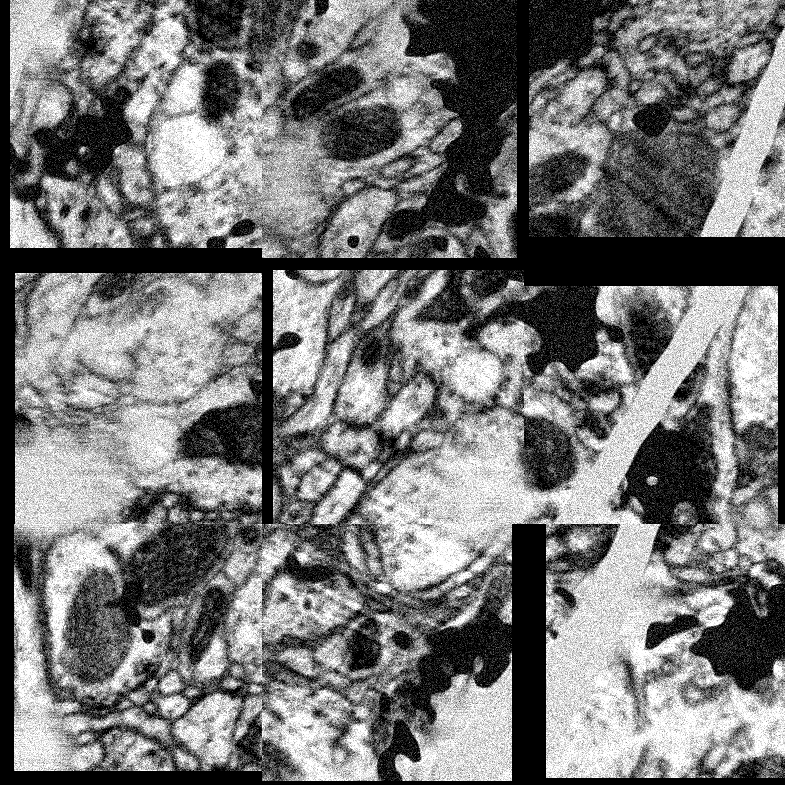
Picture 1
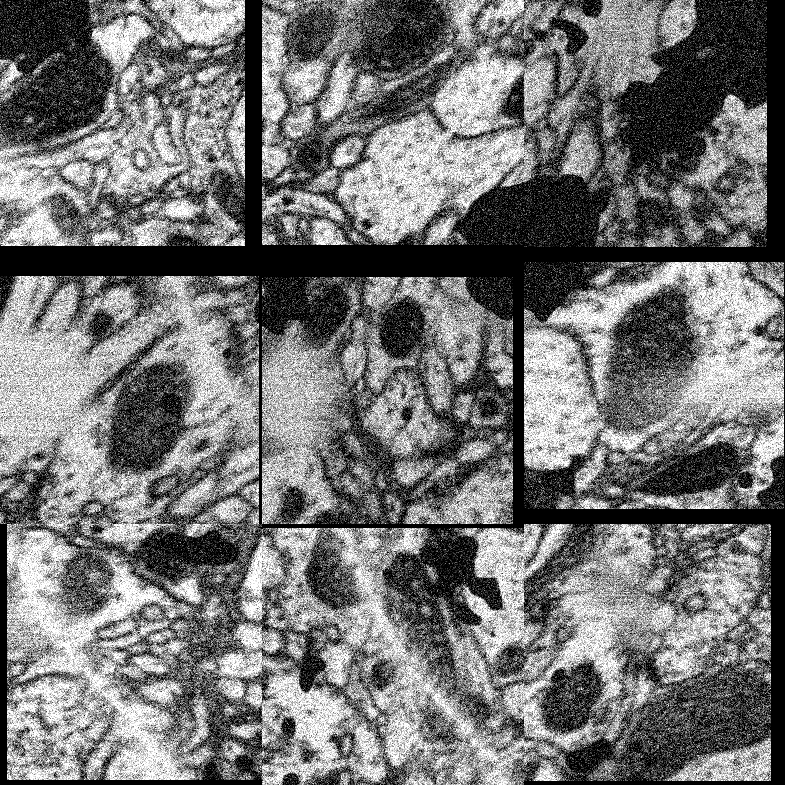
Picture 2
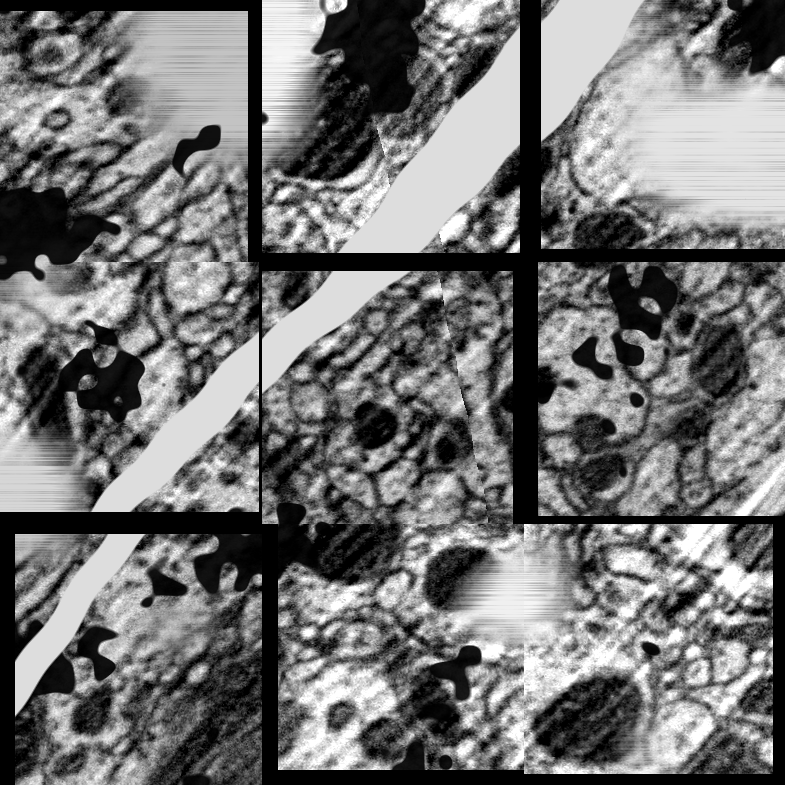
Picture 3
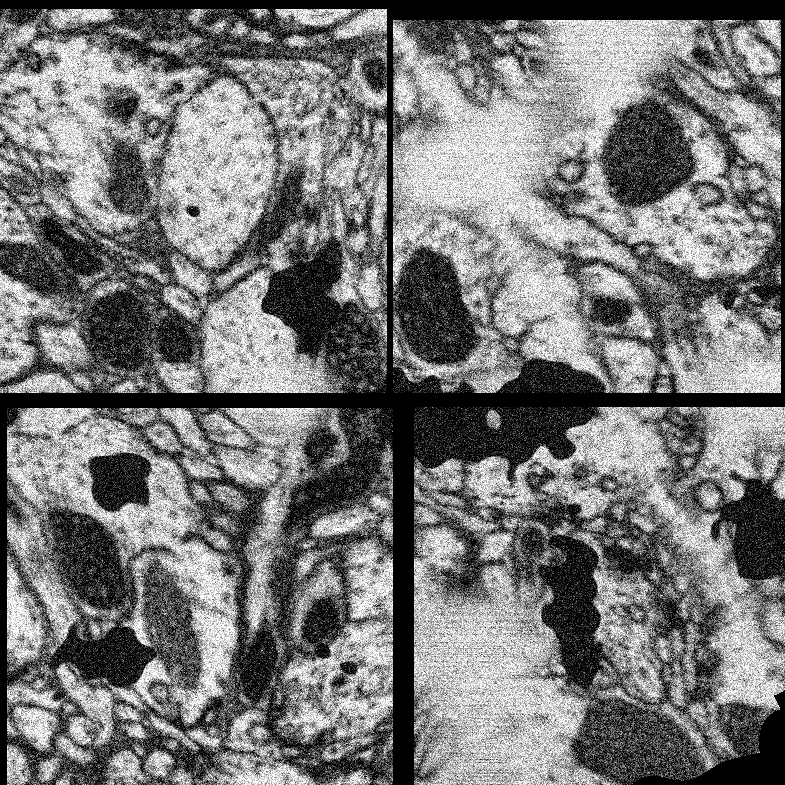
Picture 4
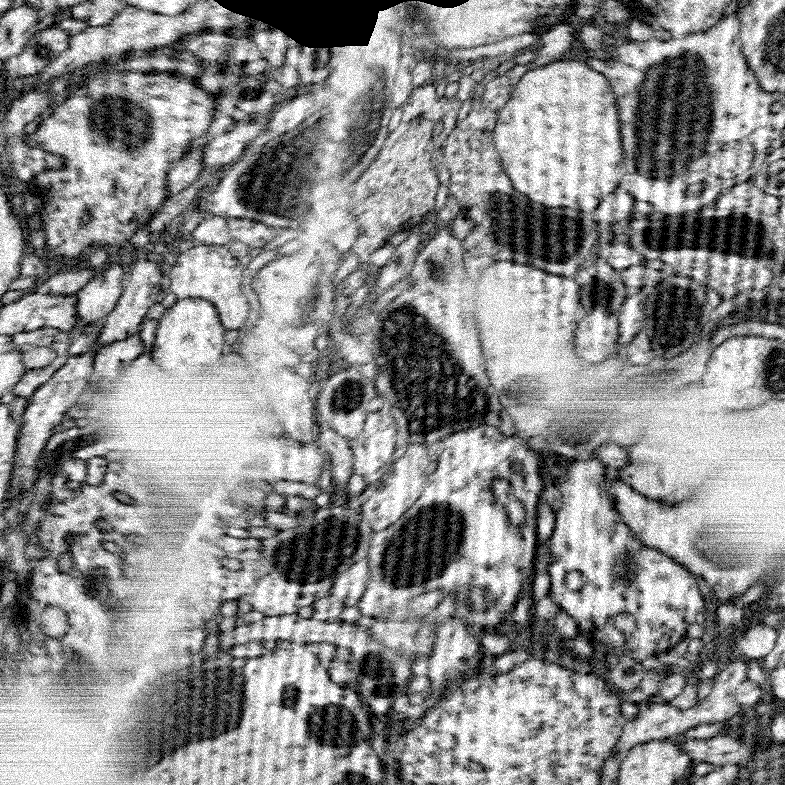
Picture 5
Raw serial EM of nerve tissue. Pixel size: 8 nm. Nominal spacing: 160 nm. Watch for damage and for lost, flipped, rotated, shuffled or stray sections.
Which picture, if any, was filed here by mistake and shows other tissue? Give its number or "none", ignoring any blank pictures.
none

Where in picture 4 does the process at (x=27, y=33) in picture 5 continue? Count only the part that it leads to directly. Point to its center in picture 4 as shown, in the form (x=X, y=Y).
(x=754, y=56)

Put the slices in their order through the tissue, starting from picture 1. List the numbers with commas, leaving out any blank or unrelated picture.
1, 4, 2, 5, 3

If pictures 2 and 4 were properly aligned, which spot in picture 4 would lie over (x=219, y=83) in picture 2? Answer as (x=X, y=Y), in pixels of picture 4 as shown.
(x=287, y=77)

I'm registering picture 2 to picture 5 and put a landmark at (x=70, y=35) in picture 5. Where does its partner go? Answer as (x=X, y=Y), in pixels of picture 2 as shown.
(x=132, y=303)

